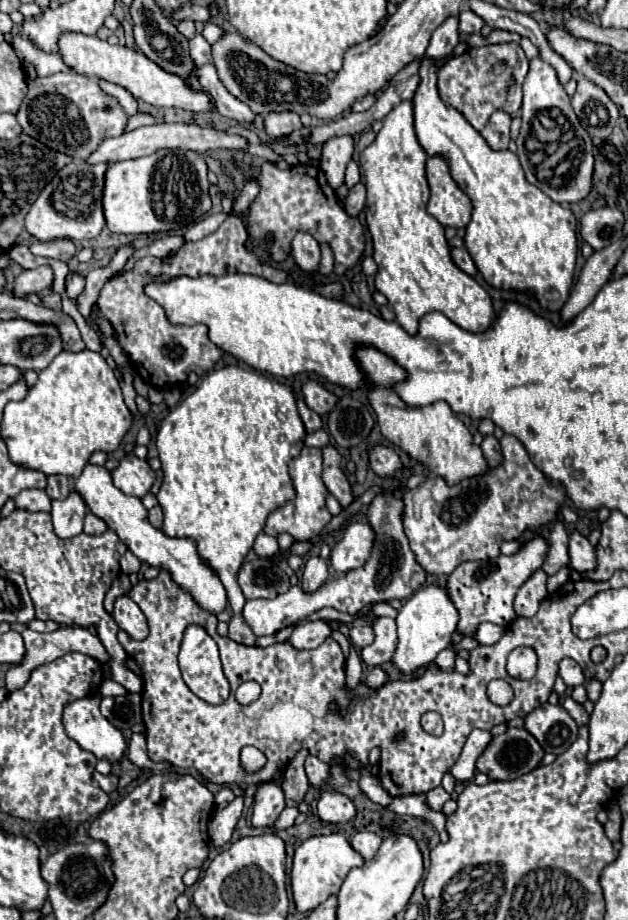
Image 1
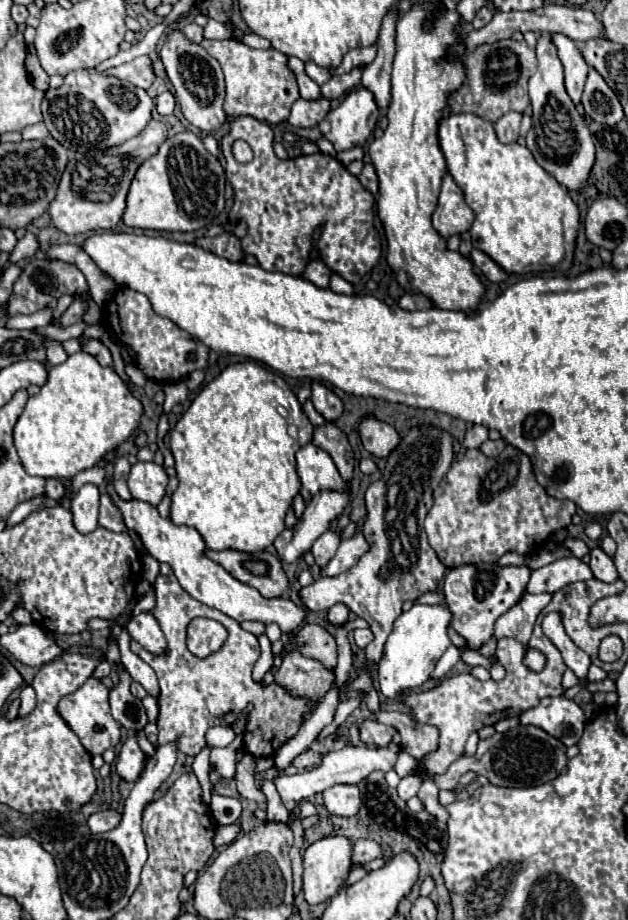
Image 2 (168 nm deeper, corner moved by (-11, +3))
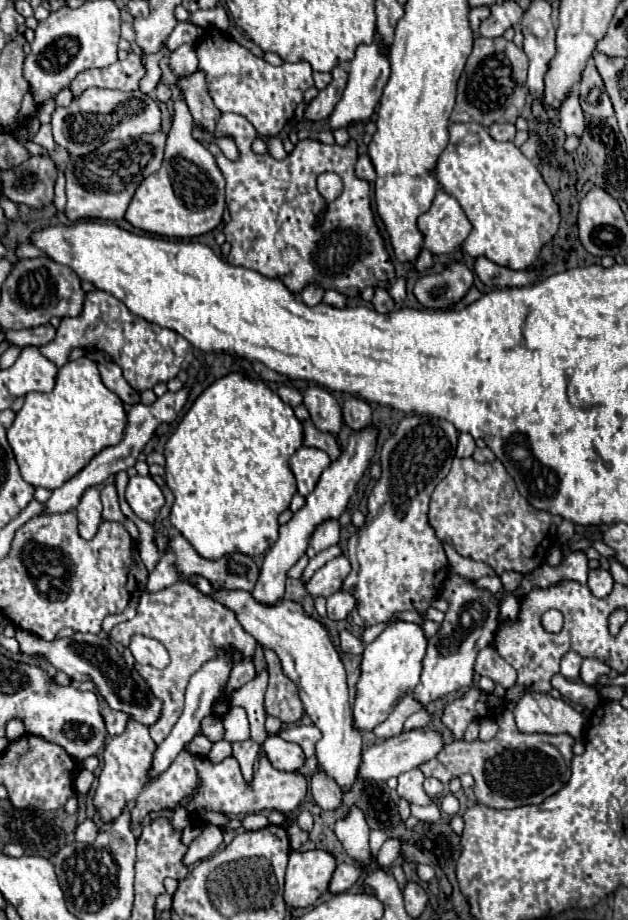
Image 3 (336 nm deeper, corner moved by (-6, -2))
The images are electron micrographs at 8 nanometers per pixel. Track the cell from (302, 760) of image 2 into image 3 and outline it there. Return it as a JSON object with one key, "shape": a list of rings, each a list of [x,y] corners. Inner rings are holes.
{"shape":[[[278,734],[268,736],[262,748],[266,750],[272,766],[282,772],[298,772],[306,762],[302,748],[298,744],[282,740]]]}

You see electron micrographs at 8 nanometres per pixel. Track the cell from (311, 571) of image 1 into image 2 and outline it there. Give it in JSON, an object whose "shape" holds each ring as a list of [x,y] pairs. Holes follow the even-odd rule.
{"shape":[[[327,531],[327,533],[323,533],[315,543],[313,543],[313,549],[311,549],[311,553],[313,553],[313,557],[315,557],[315,563],[319,565],[319,567],[323,567],[333,555],[335,555],[335,551],[337,551],[337,547],[339,547],[339,535],[335,533],[335,531]]]}

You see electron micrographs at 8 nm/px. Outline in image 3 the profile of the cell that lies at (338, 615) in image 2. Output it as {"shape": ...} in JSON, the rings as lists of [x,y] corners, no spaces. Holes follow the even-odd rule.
{"shape":[[[336,592],[328,598],[328,620],[340,622],[346,620],[346,616],[354,610],[356,600],[348,592]]]}

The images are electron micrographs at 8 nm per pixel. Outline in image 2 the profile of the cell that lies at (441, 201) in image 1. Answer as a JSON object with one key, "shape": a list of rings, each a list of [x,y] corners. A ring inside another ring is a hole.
{"shape":[[[445,173],[443,185],[441,185],[441,195],[439,195],[439,205],[433,213],[435,231],[447,239],[451,235],[465,233],[471,227],[473,219],[475,219],[475,215],[467,207],[461,189],[453,181],[453,177],[449,173]]]}

